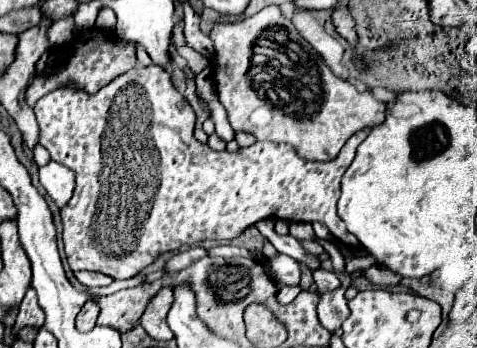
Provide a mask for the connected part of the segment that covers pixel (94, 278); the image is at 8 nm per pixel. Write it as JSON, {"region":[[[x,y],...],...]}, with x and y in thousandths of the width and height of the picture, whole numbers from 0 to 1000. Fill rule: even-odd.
{"region":[[[164,779],[155,790],[172,819],[184,828],[220,825],[237,810],[233,796],[203,782]]]}

